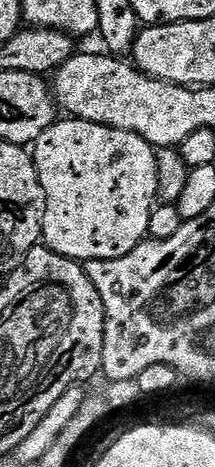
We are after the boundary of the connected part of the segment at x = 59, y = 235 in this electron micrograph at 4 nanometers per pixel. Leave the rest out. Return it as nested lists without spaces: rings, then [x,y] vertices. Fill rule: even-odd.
[[[60,119],[55,125],[42,131],[34,142],[34,160],[40,186],[44,192],[44,224],[42,226],[42,241],[49,249],[58,255],[66,255],[70,259],[87,263],[89,261],[101,261],[102,259],[118,259],[122,255],[130,255],[134,247],[138,247],[141,241],[148,237],[150,227],[150,215],[158,198],[158,163],[156,162],[156,149],[146,139],[139,137],[137,133],[131,133],[125,129],[112,129],[109,125],[99,125],[93,121],[78,121],[75,119]]]

